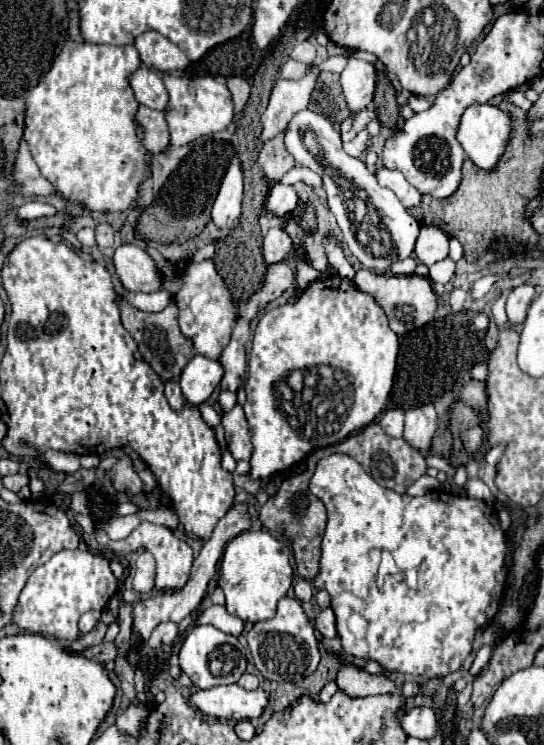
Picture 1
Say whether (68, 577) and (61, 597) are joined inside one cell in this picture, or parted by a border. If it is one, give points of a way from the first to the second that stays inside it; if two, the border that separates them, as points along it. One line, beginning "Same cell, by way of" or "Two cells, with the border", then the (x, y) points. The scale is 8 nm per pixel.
Same cell, by way of (67, 599)

